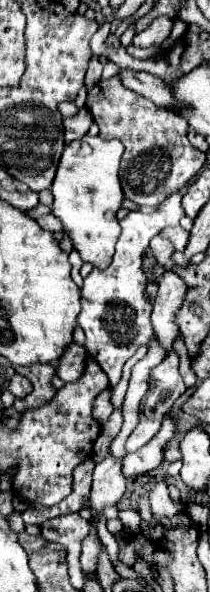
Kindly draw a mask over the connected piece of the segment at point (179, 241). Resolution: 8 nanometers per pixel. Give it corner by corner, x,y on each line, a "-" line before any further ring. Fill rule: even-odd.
181,225
177,227
167,227
167,231
161,233
165,239
169,239
177,251
185,251
187,241
189,241
189,231
185,231

